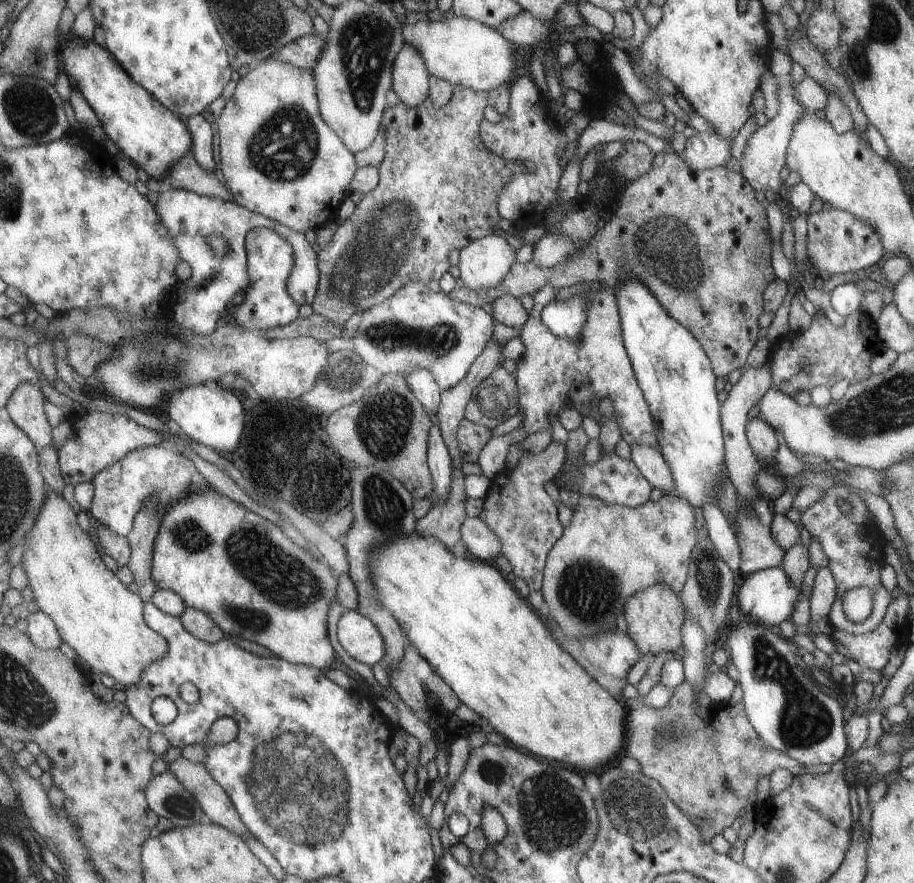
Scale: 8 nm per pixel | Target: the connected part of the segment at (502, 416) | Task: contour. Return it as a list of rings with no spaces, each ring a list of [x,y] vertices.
[[[499,364],[473,389],[463,416],[492,429],[519,412],[518,396],[516,378]]]

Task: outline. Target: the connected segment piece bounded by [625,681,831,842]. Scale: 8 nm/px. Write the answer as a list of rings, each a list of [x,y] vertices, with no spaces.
[[[687,681],[680,682],[671,691],[667,704],[660,709],[642,704],[639,708],[629,710],[629,716],[625,719],[625,754],[637,760],[639,772],[661,785],[669,800],[696,825],[704,842],[731,825],[762,775],[767,776],[776,768],[789,770],[793,775],[824,774],[831,770],[830,764],[799,764],[786,753],[767,748],[756,735],[741,702],[715,702],[704,692],[694,697],[693,687]]]

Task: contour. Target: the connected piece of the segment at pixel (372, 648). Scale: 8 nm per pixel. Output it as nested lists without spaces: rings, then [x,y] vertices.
[[[344,609],[335,628],[339,644],[353,660],[371,667],[384,656],[384,639],[379,629],[356,610]]]

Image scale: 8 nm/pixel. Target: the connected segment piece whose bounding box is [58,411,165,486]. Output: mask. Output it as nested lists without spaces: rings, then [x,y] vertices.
[[[91,411],[75,420],[74,431],[58,450],[63,478],[66,484],[77,486],[92,482],[104,468],[119,463],[130,452],[143,446],[163,445],[165,440],[159,431],[143,428],[125,414],[109,414]]]

